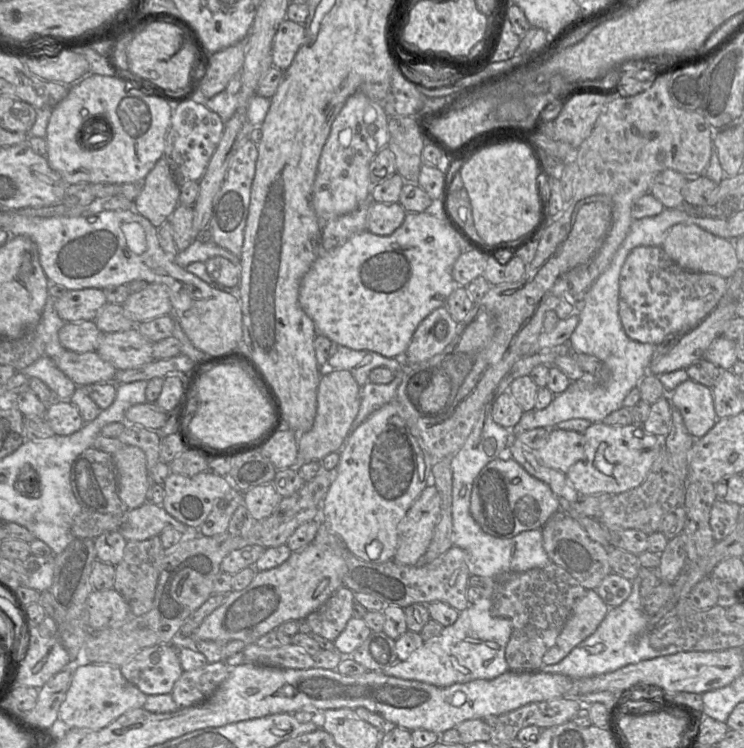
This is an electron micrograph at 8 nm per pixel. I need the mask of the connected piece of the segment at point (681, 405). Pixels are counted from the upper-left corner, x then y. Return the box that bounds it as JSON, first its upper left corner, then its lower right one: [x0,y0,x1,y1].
[667,379,717,438]

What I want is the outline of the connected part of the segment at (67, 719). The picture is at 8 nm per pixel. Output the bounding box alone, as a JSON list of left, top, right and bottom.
[58,663,147,730]

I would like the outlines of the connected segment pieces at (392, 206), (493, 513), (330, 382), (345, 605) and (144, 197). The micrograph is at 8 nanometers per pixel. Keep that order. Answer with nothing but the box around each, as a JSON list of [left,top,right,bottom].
[[367,203,407,236],[470,453,560,538],[298,370,361,463],[307,586,354,643],[134,157,181,228]]

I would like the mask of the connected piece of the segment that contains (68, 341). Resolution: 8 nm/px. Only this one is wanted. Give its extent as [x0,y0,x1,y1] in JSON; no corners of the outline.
[58,321,102,353]

